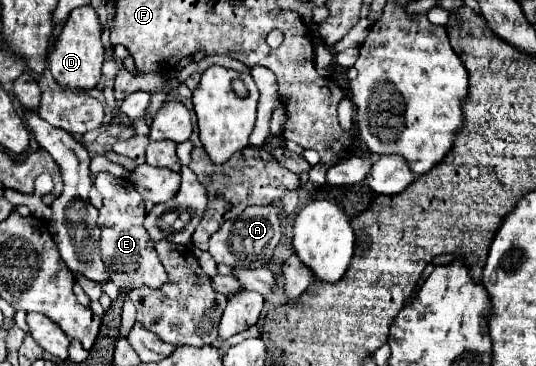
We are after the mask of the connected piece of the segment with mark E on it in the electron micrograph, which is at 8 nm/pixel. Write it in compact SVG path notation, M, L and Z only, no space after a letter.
M109 172L97 174L95 182L99 194L103 196L103 206L97 220L97 226L103 226L103 262L109 266L109 270L113 270L113 284L119 286L121 292L141 286L159 288L167 280L167 274L157 258L153 240L143 226L145 202L141 194L137 194L137 188L129 180L115 178Z

